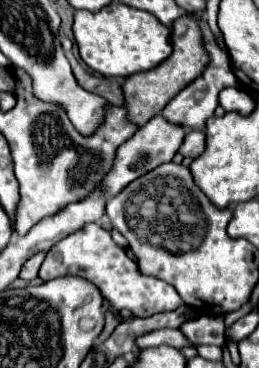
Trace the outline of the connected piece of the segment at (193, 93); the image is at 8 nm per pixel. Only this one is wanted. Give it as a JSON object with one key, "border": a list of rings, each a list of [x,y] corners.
{"border":[[[197,17],[199,23],[201,23],[201,29],[203,29],[203,35],[205,35],[205,47],[211,55],[211,63],[209,67],[205,69],[205,73],[201,77],[197,77],[193,83],[189,83],[173,101],[167,103],[167,107],[163,109],[163,117],[169,121],[169,123],[175,123],[175,125],[181,125],[185,127],[187,131],[189,129],[205,129],[205,123],[207,119],[213,115],[215,107],[219,105],[217,103],[217,97],[219,97],[219,91],[225,89],[225,87],[235,87],[237,85],[237,77],[233,75],[231,71],[231,65],[229,65],[229,57],[217,47],[211,31],[209,31],[209,25],[205,21],[205,17]]]}

